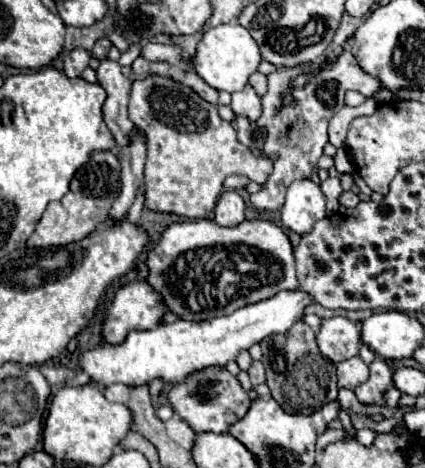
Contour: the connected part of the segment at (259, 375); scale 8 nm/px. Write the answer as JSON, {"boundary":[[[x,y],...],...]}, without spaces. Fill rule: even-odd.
{"boundary":[[[253,360],[251,362],[251,368],[249,368],[249,376],[251,376],[251,384],[257,386],[257,384],[263,384],[265,382],[265,368],[261,362]]]}

